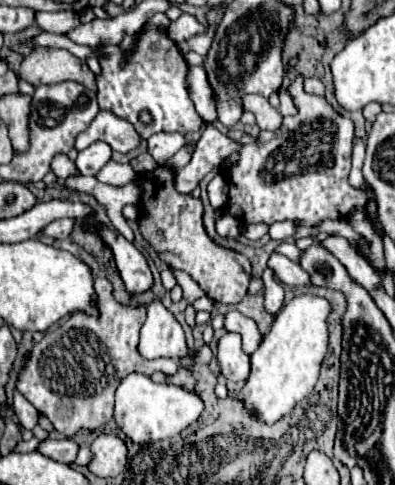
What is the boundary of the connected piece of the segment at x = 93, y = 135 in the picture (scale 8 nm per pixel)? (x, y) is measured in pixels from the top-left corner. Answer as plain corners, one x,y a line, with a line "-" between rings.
102,109
94,117
94,121
88,125
88,129
76,137
74,147
78,151
82,151
88,145
92,145
94,141
106,141
112,147
112,151
126,155
142,143
142,137
130,121
114,115
110,109

